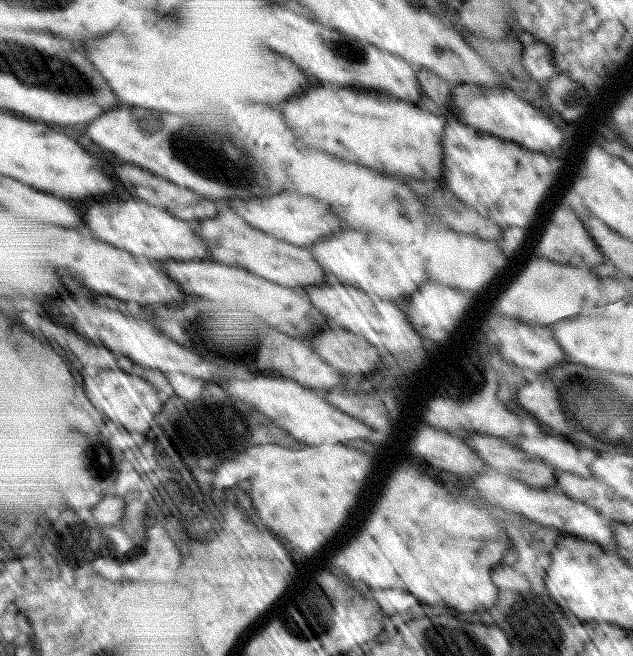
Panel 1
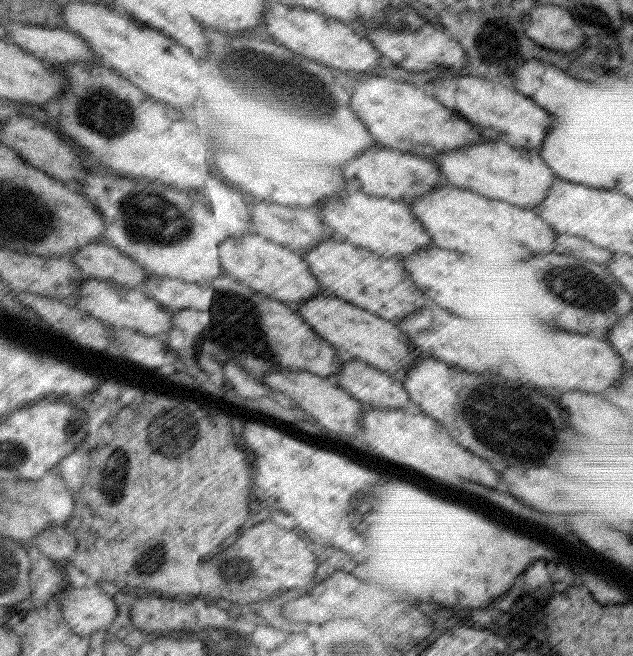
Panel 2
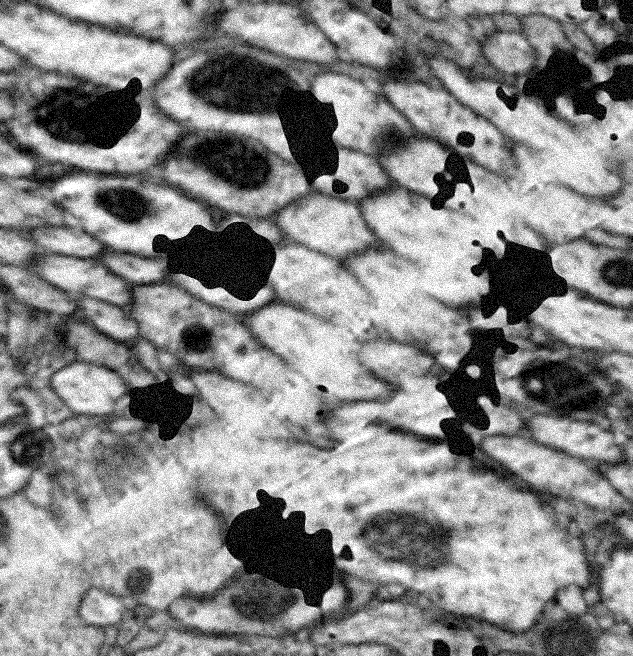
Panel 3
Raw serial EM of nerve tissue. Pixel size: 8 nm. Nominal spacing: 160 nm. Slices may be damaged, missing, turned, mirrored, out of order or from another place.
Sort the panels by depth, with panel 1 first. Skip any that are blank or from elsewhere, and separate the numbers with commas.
1, 3, 2

